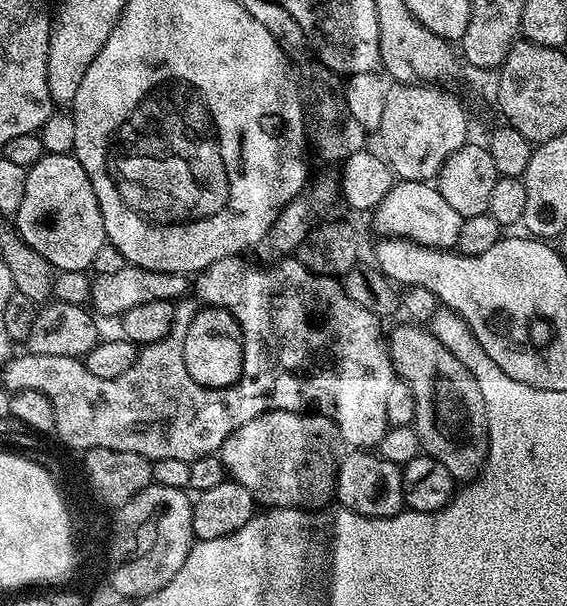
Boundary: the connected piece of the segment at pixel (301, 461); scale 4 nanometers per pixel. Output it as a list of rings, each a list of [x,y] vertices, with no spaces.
[[[272,410],[236,430],[221,445],[219,457],[226,475],[246,486],[258,503],[266,502],[264,505],[269,508],[321,508],[328,498],[334,497],[337,488],[337,469],[343,458],[341,446],[341,433],[330,418],[312,412],[292,414],[286,410]]]

